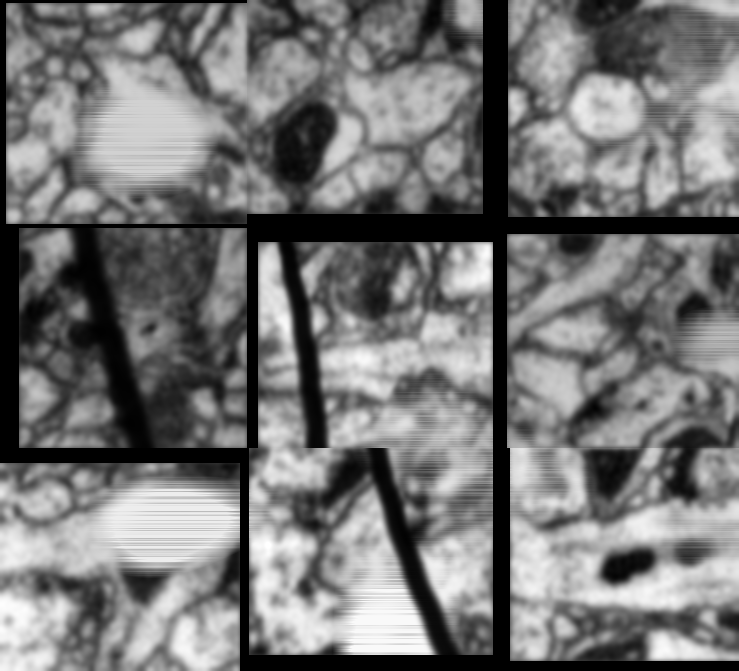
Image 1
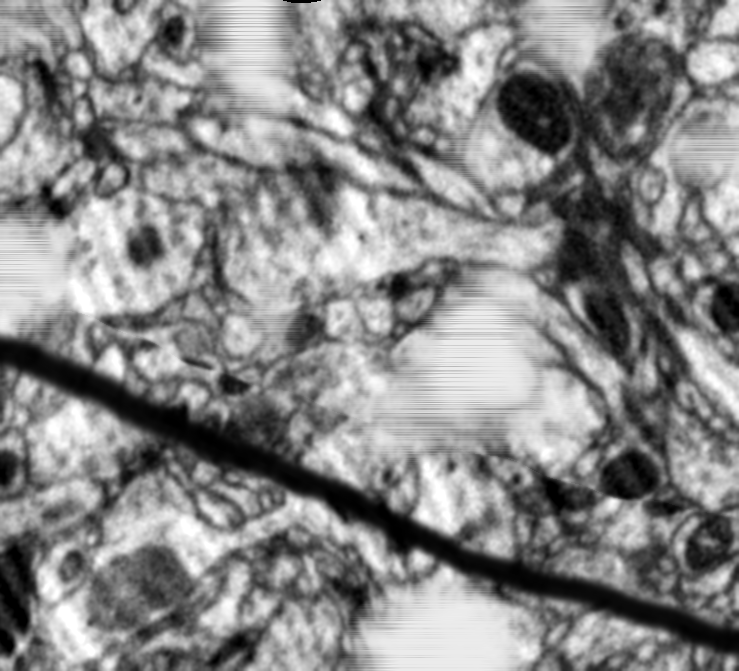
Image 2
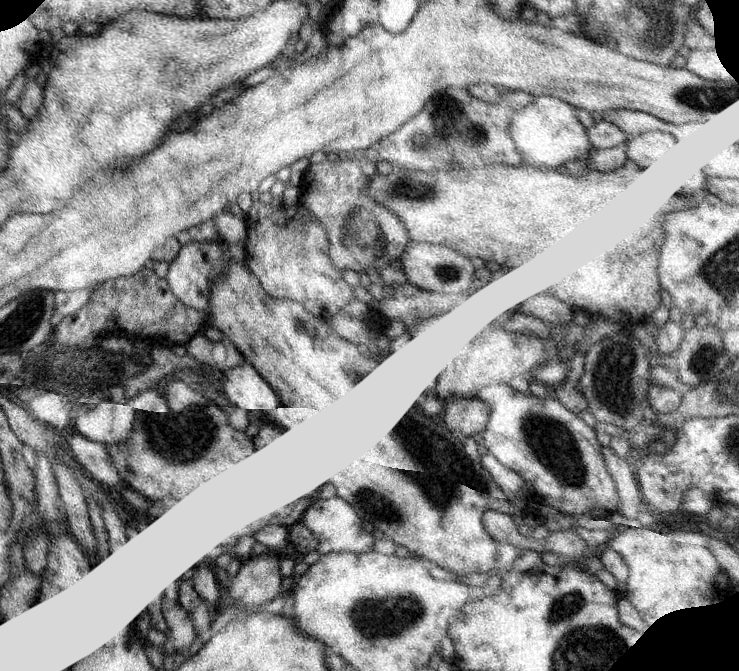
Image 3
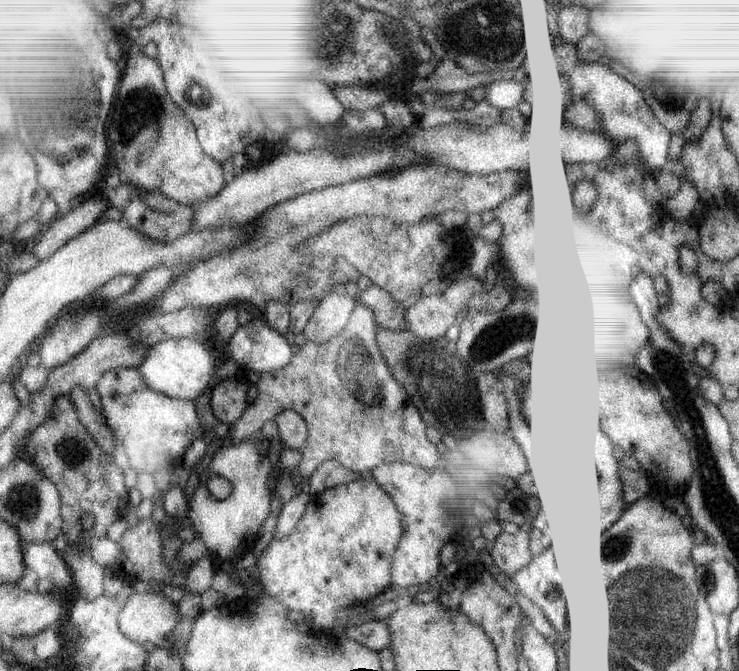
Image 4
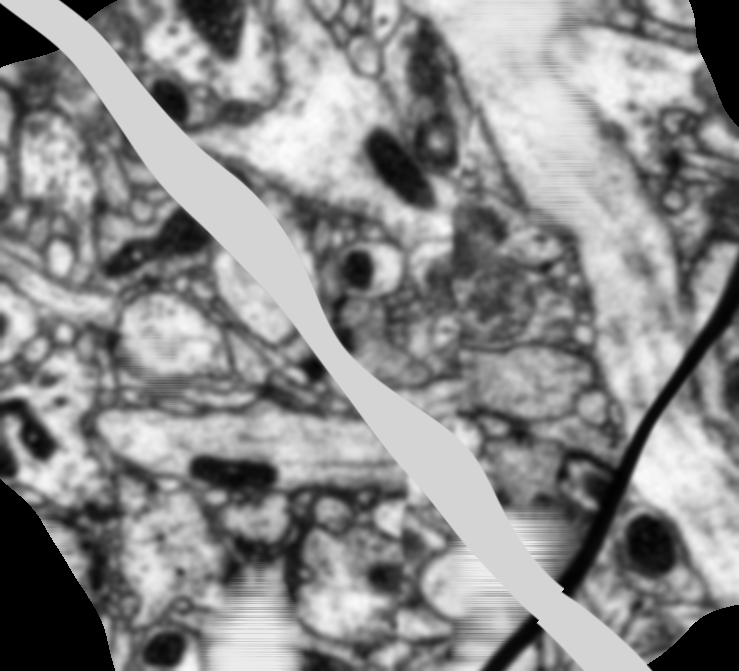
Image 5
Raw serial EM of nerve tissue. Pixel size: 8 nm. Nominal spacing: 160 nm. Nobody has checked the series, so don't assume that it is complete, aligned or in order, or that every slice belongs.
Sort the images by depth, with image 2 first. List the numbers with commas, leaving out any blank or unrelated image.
2, 4, 1, 5, 3

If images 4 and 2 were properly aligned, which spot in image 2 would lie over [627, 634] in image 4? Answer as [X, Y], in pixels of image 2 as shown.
[162, 604]

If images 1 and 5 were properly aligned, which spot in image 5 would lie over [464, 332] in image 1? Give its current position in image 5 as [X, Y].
[664, 300]

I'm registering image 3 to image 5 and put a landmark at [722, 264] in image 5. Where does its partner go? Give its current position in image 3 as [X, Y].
[192, 66]

